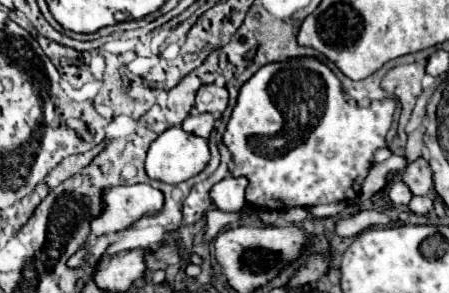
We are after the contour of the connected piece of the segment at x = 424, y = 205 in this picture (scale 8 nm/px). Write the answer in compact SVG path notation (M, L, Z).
M413 196L411 202L407 204L407 208L413 214L429 214L433 210L433 200L429 196Z

